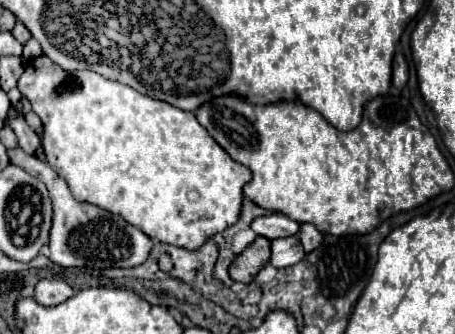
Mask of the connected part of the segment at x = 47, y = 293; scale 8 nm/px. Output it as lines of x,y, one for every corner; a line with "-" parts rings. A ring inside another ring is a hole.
39,280
37,286
35,286
35,300
41,304
41,306
57,306
65,300
69,300
71,296
75,294
75,290
63,282
63,280

